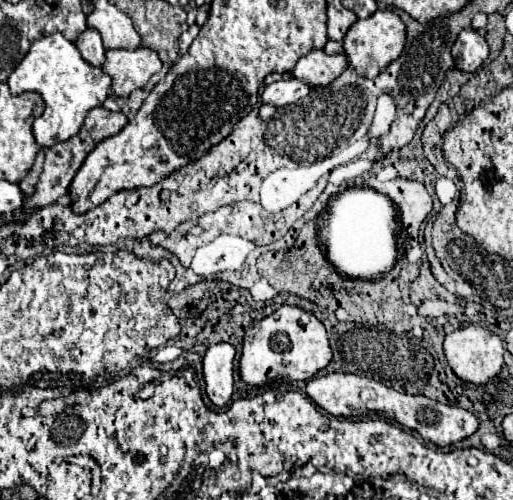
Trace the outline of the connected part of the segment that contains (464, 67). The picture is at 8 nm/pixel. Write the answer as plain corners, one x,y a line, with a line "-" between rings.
466,28
458,34
458,40
454,42
452,58
454,66
462,72
476,72
488,58
488,44
476,30

